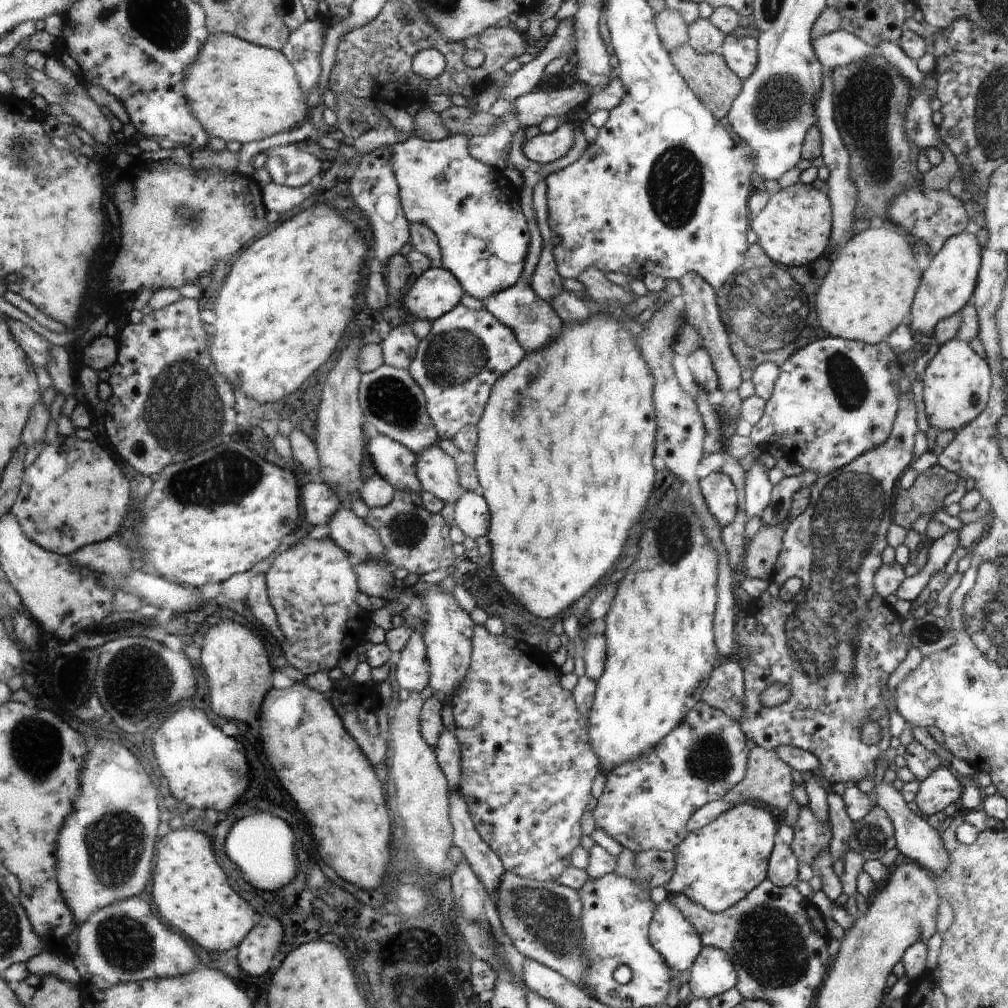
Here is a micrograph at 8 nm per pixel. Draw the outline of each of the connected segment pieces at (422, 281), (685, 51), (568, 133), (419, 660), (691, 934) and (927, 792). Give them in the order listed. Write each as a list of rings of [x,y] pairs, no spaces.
[[[433,266],[426,272],[417,275],[413,279],[412,286],[404,292],[404,309],[420,320],[434,322],[461,304],[462,294],[464,294],[462,290],[463,288],[454,274],[448,272],[447,269]]]
[[[682,44],[680,50],[672,52],[672,60],[676,60],[676,67],[684,72],[684,81],[692,84],[700,96],[704,96],[703,104],[711,110],[716,118],[722,119],[728,115],[732,102],[742,94],[743,81],[736,76],[727,66],[727,62],[719,55],[718,51],[710,54],[700,54],[690,44]]]
[[[566,119],[560,121],[560,126],[550,134],[538,134],[534,138],[530,138],[523,144],[522,150],[528,160],[538,164],[550,164],[562,158],[574,140],[574,132],[572,126],[568,124]]]
[[[412,630],[408,644],[402,652],[396,670],[396,680],[400,689],[406,692],[428,693],[429,664],[423,636],[418,630]]]
[[[666,899],[655,906],[654,916],[651,945],[672,969],[680,972],[690,969],[703,948],[694,926]]]
[[[948,766],[940,767],[919,783],[914,802],[918,805],[922,817],[936,815],[948,804],[958,802],[962,788],[956,776],[952,774],[953,771],[948,770]]]

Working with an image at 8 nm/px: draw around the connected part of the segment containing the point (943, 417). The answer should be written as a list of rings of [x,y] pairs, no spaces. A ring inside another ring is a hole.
[[[953,339],[942,344],[921,377],[926,415],[930,425],[940,432],[967,427],[982,415],[990,402],[990,384],[994,383],[992,370],[966,341]]]

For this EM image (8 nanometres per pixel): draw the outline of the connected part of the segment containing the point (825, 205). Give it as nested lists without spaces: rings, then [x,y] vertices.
[[[799,181],[771,195],[762,212],[753,216],[751,226],[758,235],[757,244],[760,244],[764,253],[767,253],[776,264],[782,264],[784,268],[805,266],[819,260],[820,256],[826,252],[826,246],[829,246],[830,236],[834,230],[834,208],[830,208],[826,194],[818,192],[814,186],[804,186]]]

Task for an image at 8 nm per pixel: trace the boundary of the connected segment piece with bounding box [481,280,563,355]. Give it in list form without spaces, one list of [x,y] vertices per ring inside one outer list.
[[[522,280],[507,290],[486,296],[481,301],[484,309],[498,317],[504,325],[515,333],[519,344],[523,346],[528,355],[546,349],[546,346],[560,334],[563,323],[554,308],[549,302],[538,298],[532,290],[532,286]]]

